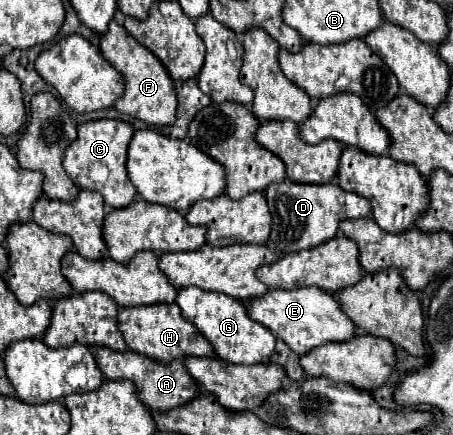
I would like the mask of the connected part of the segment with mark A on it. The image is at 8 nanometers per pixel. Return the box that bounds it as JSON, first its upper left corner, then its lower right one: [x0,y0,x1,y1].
[95,348,201,412]

